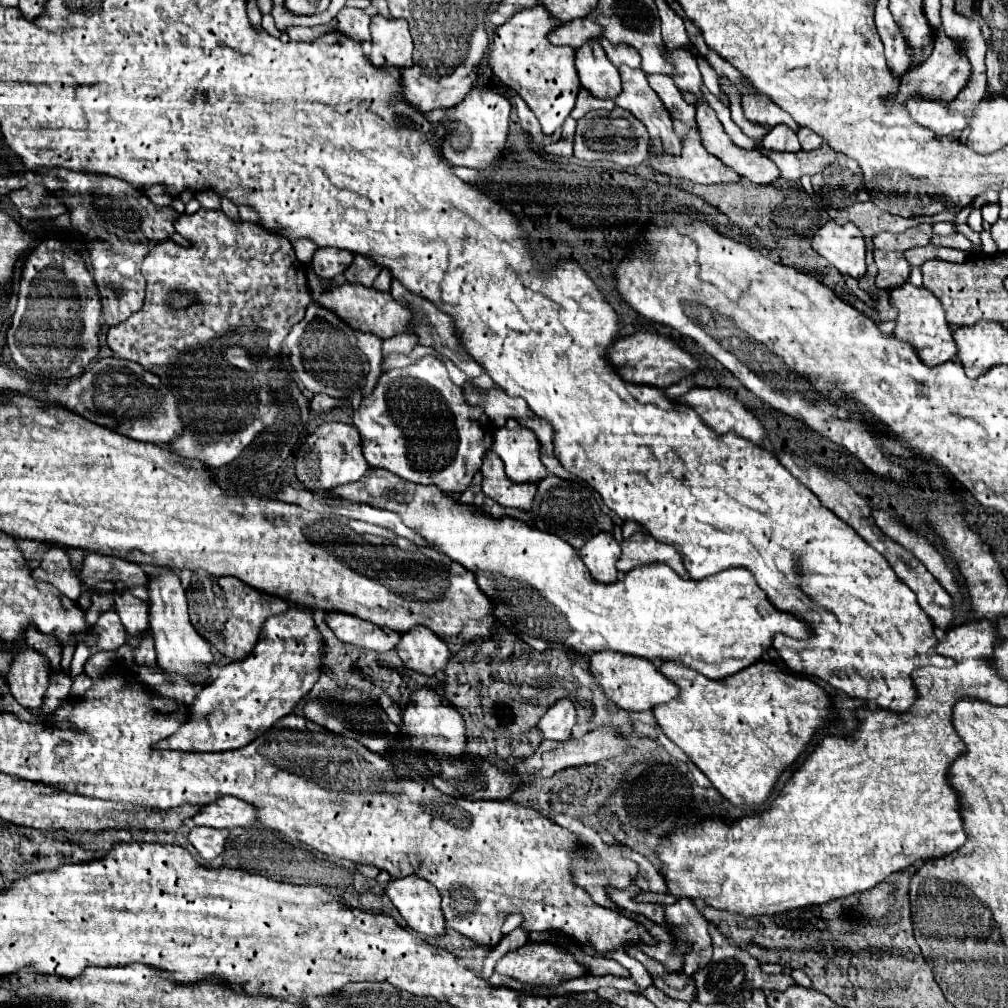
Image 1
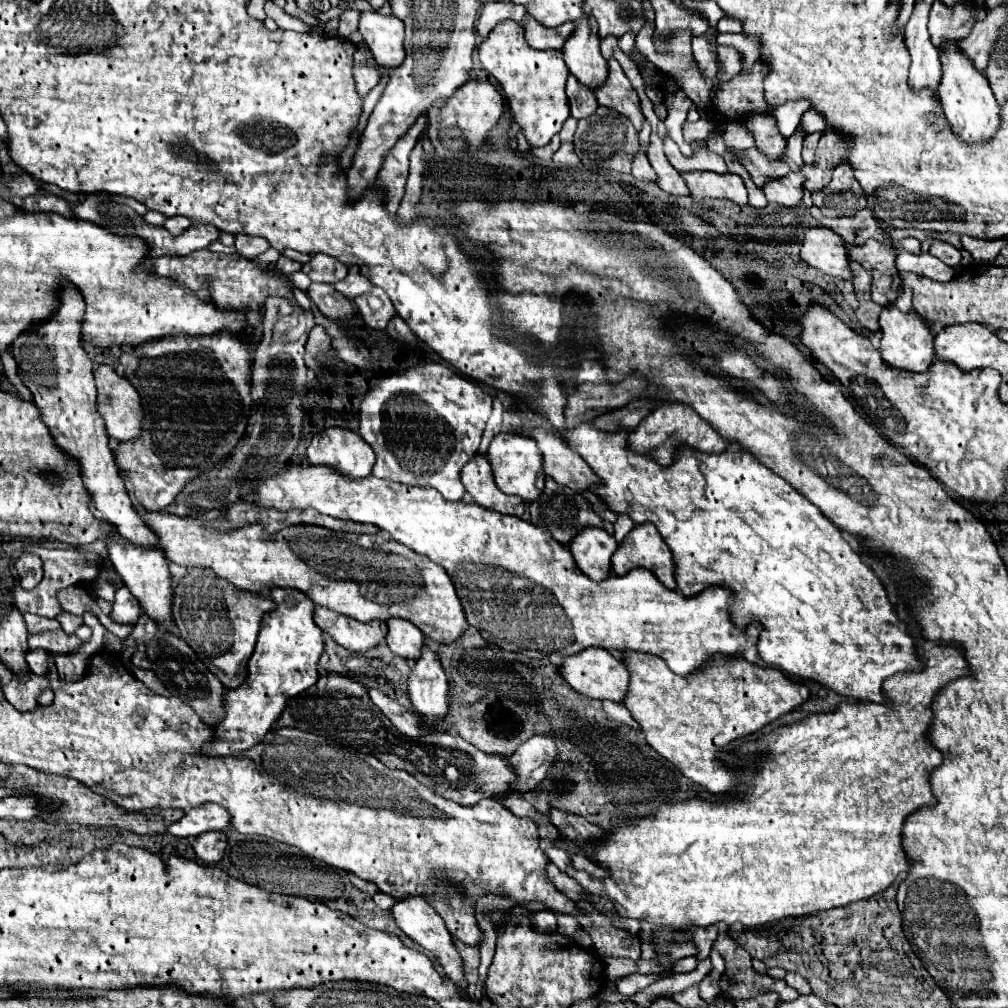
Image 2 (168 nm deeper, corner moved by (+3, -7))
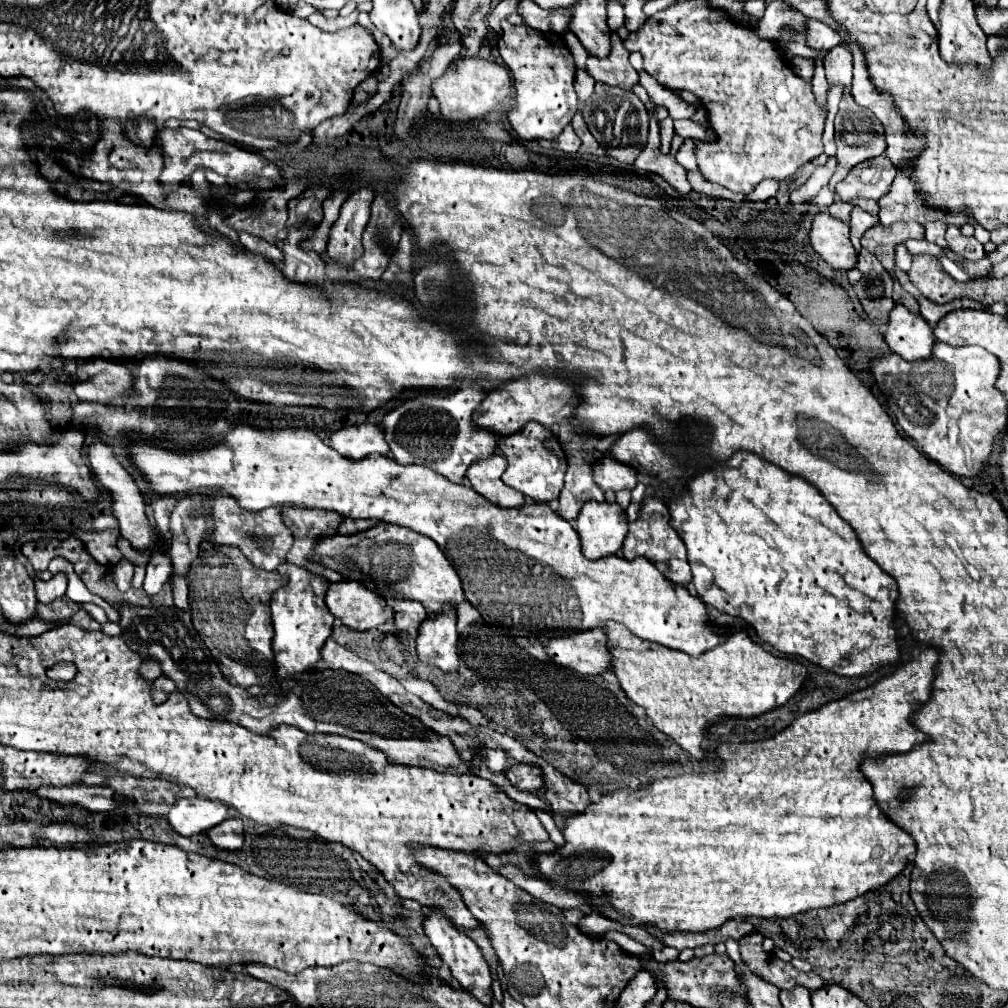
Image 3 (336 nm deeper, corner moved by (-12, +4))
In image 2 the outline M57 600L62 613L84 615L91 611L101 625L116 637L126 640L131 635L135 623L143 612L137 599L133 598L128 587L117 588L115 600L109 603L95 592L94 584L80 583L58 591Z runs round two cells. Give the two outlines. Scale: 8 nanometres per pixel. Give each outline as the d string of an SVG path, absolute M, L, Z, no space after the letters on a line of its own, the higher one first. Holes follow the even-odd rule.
M84 582L66 587L58 591L57 600L62 613L67 611L72 615L82 616L87 611L91 611L107 631L112 632L122 640L126 640L126 637L131 635L132 629L134 629L134 623L117 623L117 621L112 619L113 603L100 598L95 592L93 583Z
M128 587L117 588L111 611L113 620L117 621L117 623L135 624L142 612L139 602L133 598Z

